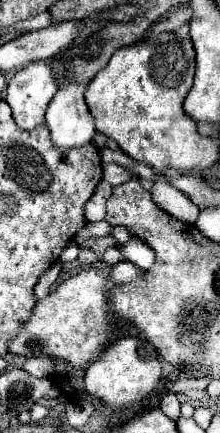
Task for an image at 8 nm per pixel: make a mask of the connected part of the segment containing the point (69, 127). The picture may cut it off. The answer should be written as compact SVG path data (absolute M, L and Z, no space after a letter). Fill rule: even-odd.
M70 82L52 98L46 112L50 140L58 150L84 146L96 134L94 118L84 102L84 84Z

